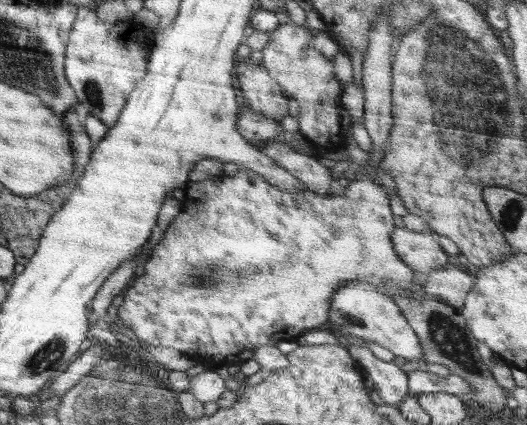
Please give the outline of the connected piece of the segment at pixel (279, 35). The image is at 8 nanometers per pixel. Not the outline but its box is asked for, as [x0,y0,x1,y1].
[261,20,347,151]

